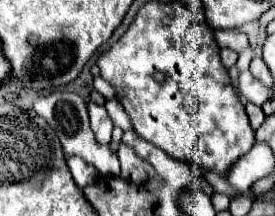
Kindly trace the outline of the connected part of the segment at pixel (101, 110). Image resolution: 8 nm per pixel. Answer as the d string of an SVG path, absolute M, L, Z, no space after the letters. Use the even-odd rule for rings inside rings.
M89 102L89 118L91 118L91 128L95 132L95 138L99 144L111 144L111 132L113 132L113 122L105 110L105 106L97 106Z

